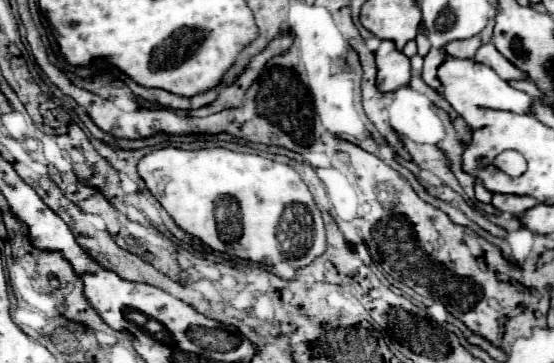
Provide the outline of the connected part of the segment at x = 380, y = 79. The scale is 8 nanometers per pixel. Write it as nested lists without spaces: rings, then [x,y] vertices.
[[[383,40],[375,52],[377,64],[377,88],[381,92],[393,92],[405,84],[409,84],[411,64],[409,58],[395,48],[389,40]]]

